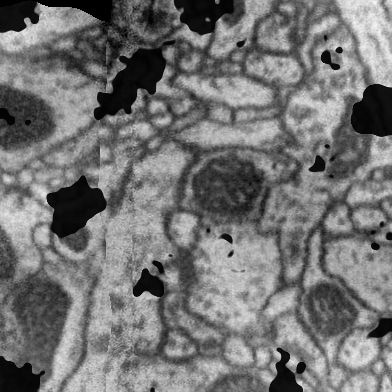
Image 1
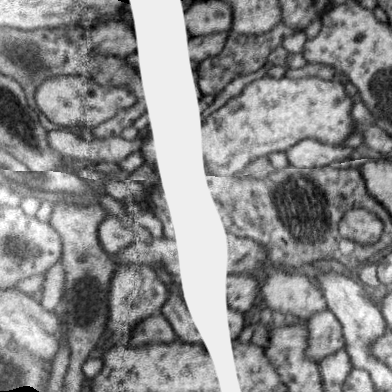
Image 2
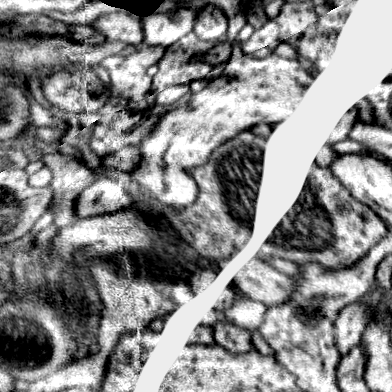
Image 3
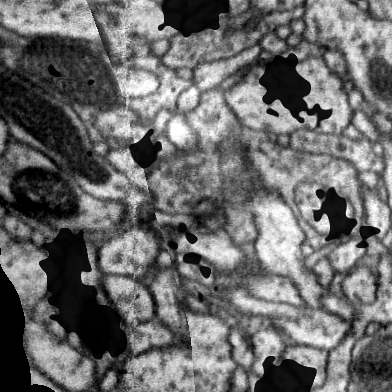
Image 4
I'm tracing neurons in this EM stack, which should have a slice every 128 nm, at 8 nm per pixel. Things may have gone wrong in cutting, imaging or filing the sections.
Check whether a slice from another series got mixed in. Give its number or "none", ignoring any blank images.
none

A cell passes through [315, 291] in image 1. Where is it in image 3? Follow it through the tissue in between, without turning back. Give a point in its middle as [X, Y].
[352, 382]

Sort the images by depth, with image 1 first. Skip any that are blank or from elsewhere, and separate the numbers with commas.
1, 3, 2, 4

